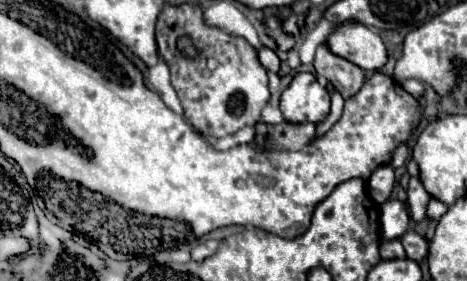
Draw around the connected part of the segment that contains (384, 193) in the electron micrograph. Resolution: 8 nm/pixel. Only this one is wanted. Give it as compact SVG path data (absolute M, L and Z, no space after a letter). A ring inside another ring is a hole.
M383 164L381 168L377 168L377 170L373 172L373 176L371 176L369 182L367 182L369 196L371 196L375 202L383 204L383 202L389 198L391 190L393 190L393 184L395 184L393 166L391 166L391 164Z

